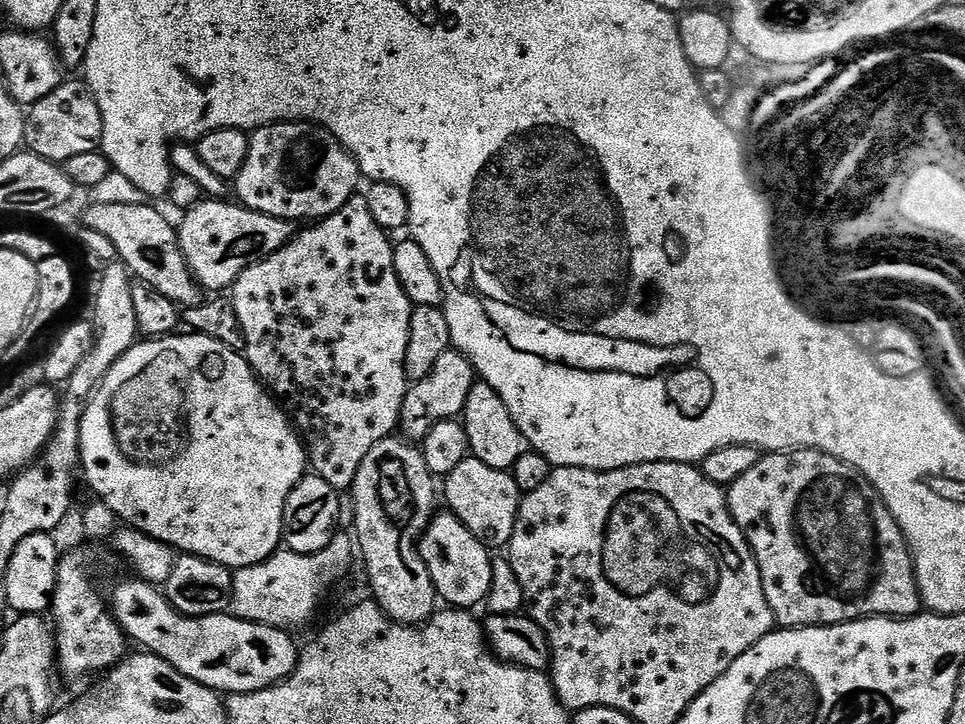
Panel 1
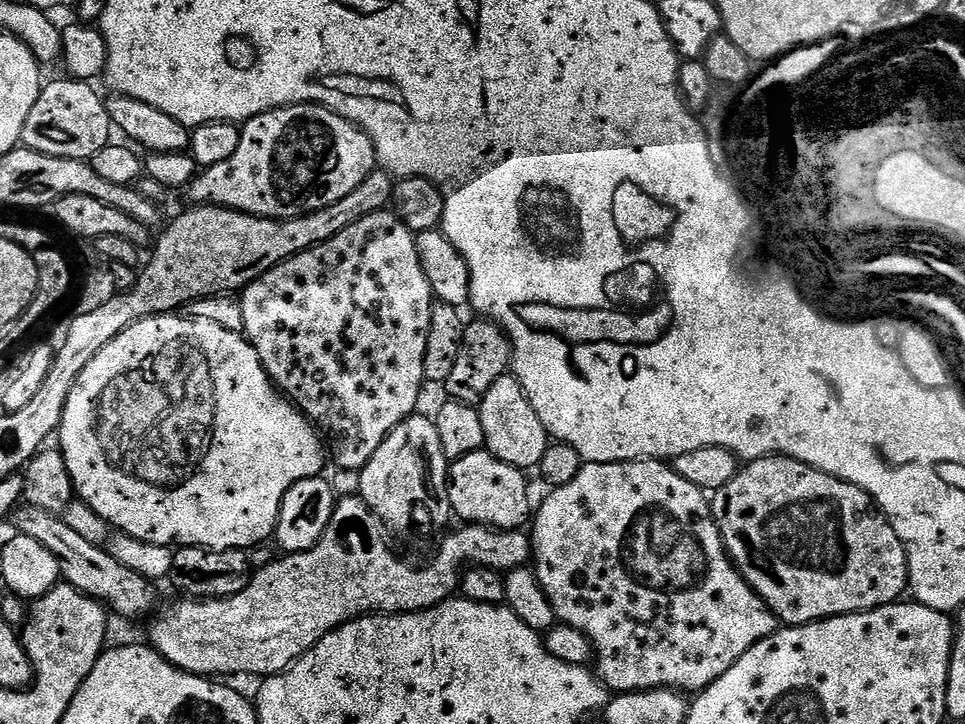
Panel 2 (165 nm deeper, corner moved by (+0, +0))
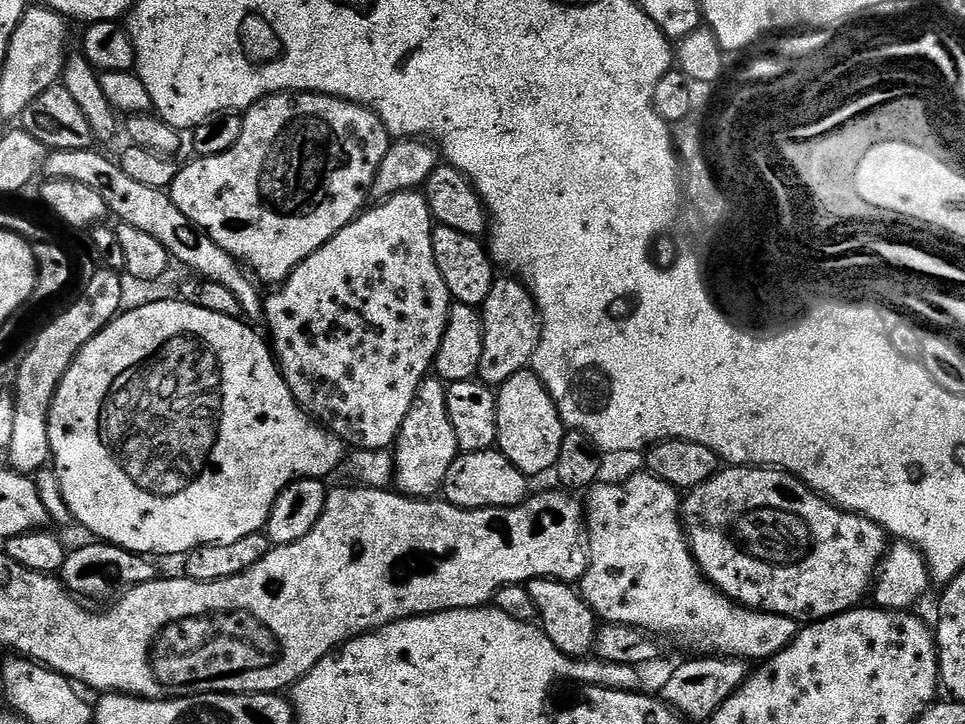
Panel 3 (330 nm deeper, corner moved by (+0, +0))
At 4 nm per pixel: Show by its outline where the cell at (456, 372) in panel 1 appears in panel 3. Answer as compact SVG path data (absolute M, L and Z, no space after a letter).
M497 279L493 283L490 294L486 294L479 309L484 333L478 379L481 384L489 386L502 385L506 378L525 371L531 365L532 356L536 353L540 341L540 322L532 296L519 279L507 279Z

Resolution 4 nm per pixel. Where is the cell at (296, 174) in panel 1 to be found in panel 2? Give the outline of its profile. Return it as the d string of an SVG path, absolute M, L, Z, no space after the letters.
M288 104L243 121L238 150L234 150L234 155L226 158L226 162L203 169L188 185L186 195L196 206L229 208L245 212L247 216L264 216L267 220L289 220L334 206L334 202L346 198L350 190L358 187L377 168L372 140L361 128L318 104Z

